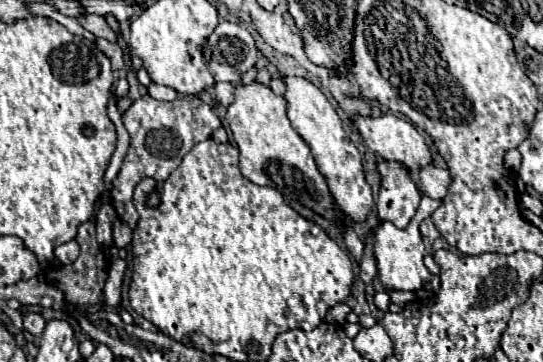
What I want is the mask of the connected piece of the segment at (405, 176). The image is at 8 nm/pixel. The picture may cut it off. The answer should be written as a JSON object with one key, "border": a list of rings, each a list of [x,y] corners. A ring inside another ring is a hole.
{"border":[[[381,159],[377,171],[381,173],[381,191],[377,197],[379,221],[391,221],[395,227],[405,229],[417,213],[421,193],[403,165]]]}

